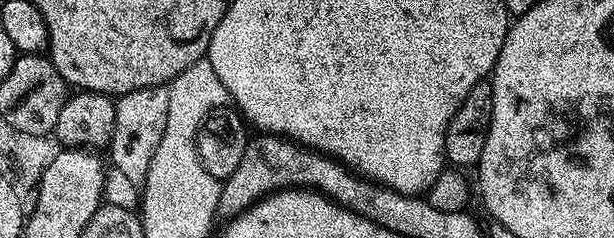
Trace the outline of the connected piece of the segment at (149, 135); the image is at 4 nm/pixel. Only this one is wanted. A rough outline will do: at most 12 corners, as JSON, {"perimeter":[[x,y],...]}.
{"perimeter":[[165,86],[115,103],[111,163],[143,187],[166,128]]}

